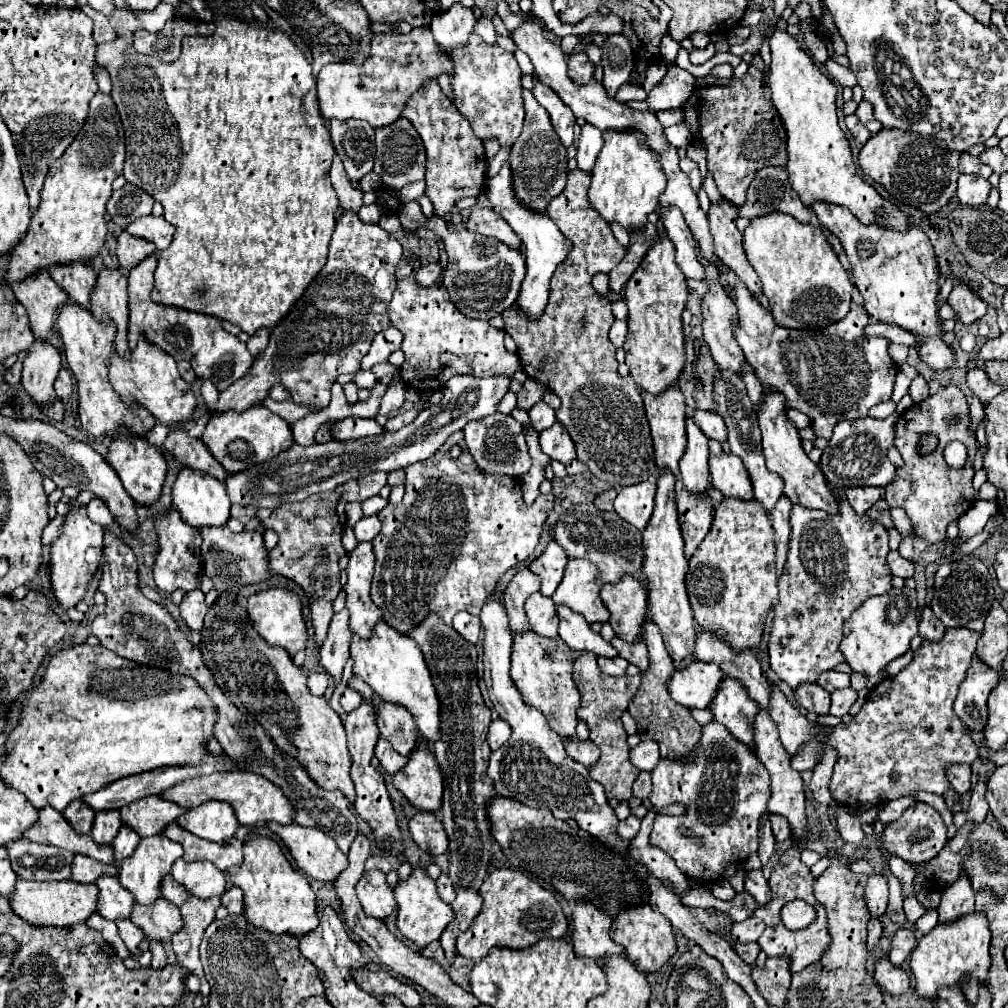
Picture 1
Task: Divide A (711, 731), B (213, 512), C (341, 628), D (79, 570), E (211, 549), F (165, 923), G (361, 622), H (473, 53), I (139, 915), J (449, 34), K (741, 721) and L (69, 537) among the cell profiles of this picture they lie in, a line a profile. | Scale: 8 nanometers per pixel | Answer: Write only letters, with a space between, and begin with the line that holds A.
A
B
C
D L
E
F I
G
H
J
K

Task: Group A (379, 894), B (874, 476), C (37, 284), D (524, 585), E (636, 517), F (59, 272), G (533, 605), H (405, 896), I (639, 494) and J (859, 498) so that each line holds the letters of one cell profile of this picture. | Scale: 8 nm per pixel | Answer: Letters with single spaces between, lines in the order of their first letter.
A
B
C
D
E I
F
G
H
J

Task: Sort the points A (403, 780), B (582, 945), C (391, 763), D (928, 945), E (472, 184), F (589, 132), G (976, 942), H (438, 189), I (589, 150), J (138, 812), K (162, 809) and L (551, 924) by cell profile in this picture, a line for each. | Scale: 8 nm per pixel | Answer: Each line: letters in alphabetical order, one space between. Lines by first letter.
A
B
C
D G
E H
F I
J K
L

